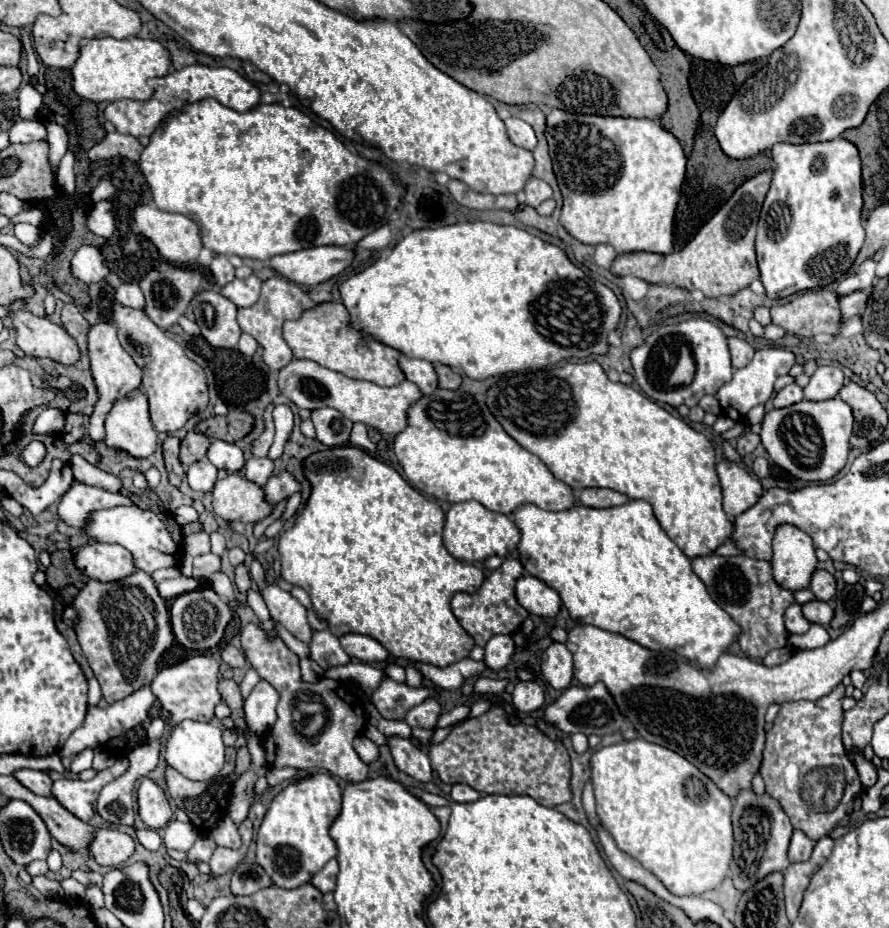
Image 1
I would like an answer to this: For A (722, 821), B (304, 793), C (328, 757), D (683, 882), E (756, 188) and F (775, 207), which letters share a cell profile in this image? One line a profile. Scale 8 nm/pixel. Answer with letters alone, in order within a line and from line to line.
A D
B
C
E
F

